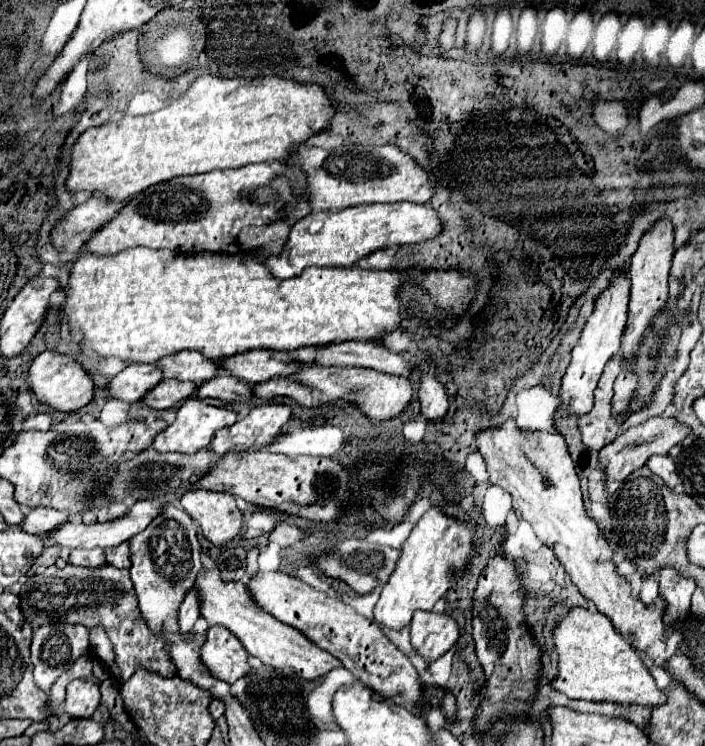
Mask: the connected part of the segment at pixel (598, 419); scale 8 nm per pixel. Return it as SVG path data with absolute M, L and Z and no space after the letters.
M612 359L608 361L608 367L604 369L604 375L598 381L598 387L594 391L594 407L588 415L582 415L578 419L578 427L582 433L582 441L590 449L602 449L604 445L612 443L616 439L618 427L616 419L610 415L610 401L612 401L612 383L620 375L620 361Z

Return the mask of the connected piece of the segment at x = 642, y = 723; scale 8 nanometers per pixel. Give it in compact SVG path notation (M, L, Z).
M624 707L626 711L630 711L630 721L636 723L638 727L646 729L650 725L650 711L648 707Z

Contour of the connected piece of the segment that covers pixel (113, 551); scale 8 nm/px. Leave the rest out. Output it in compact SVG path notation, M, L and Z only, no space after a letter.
M122 543L120 547L110 547L106 551L106 559L110 565L114 567L124 567L124 569L130 569L132 561L130 561L130 547L128 543Z

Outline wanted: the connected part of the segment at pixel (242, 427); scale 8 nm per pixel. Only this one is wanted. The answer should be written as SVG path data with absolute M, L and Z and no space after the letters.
M260 405L254 407L246 417L236 421L228 429L216 431L210 451L218 455L218 461L228 455L232 449L242 453L248 449L262 449L274 443L276 435L280 435L284 423L290 419L288 405Z

